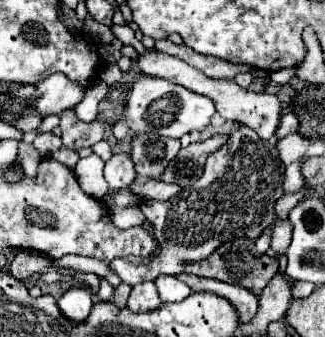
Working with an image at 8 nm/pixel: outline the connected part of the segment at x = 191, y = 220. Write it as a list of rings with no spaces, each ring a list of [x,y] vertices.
[[[240,126],[236,128],[230,136],[228,136],[228,144],[218,150],[218,154],[210,154],[204,174],[202,178],[188,188],[182,188],[176,196],[172,196],[166,202],[156,202],[156,200],[146,200],[140,204],[140,210],[144,212],[144,216],[152,222],[158,224],[158,236],[160,236],[160,254],[156,258],[130,258],[130,256],[122,256],[122,258],[114,258],[108,268],[120,276],[122,282],[136,286],[148,280],[156,280],[160,274],[182,274],[186,264],[194,264],[200,260],[206,260],[212,252],[216,252],[224,242],[238,238],[248,238],[248,240],[256,240],[258,236],[262,236],[262,232],[272,226],[272,222],[276,220],[276,202],[282,198],[284,188],[284,164],[276,154],[276,148],[268,146],[270,142],[262,142],[254,130]]]

